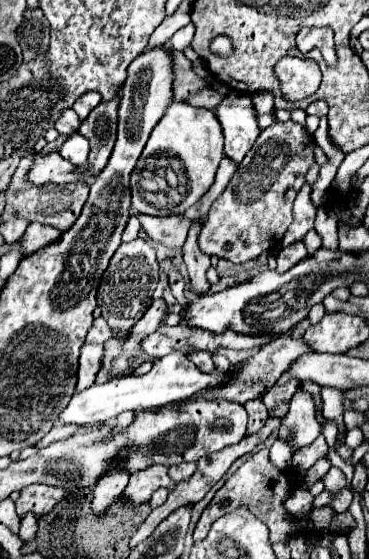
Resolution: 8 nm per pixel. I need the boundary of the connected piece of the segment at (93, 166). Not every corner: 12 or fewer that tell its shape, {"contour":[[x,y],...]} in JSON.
{"contour":[[120,94],[100,102],[80,126],[90,140],[88,162],[96,176],[116,142]]}

